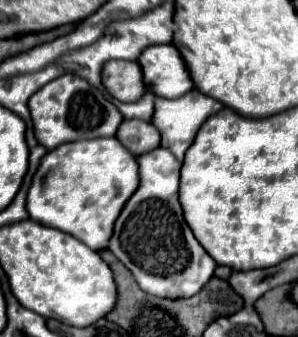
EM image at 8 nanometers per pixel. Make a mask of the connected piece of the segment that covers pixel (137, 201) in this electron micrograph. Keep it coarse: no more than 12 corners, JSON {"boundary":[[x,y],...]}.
{"boundary":[[136,157],[108,249],[142,291],[192,297],[216,261],[184,221],[180,161]]}

